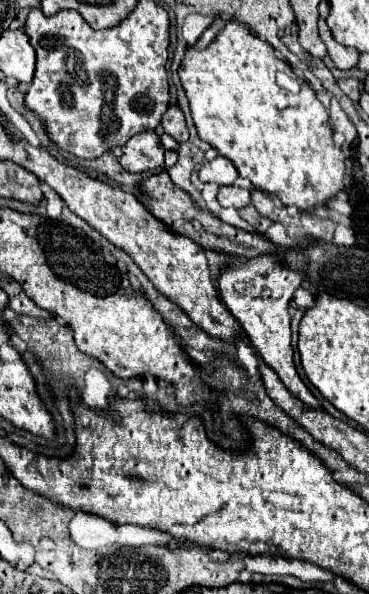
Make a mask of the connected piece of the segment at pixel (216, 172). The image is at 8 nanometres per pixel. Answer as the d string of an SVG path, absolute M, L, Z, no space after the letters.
M218 155L214 161L208 161L200 169L200 179L204 183L216 183L216 185L232 185L238 179L238 169L234 163L222 155Z

